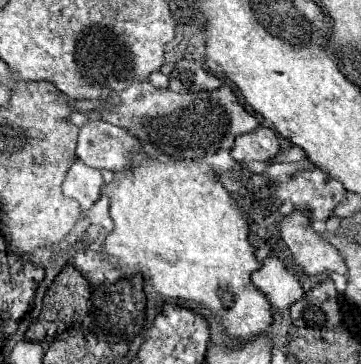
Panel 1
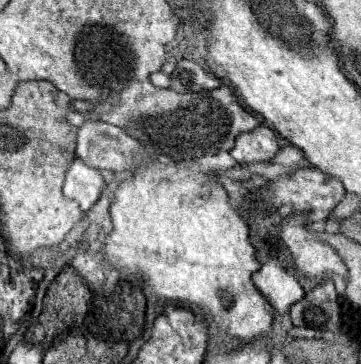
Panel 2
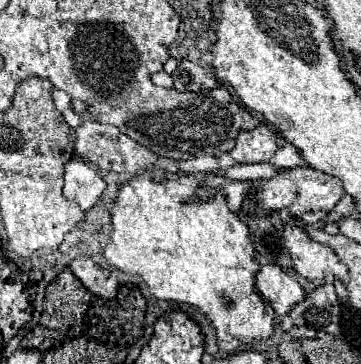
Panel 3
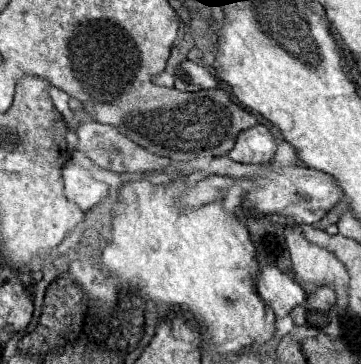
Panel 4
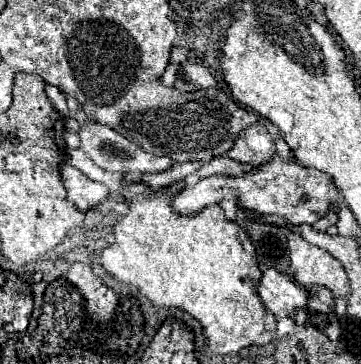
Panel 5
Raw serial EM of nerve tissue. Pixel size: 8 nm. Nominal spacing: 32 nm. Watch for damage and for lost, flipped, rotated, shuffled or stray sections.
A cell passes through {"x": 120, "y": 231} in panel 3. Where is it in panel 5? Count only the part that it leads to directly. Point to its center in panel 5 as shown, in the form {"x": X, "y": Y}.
{"x": 203, "y": 264}

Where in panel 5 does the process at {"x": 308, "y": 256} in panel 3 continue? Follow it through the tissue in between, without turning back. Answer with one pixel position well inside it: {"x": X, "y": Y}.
{"x": 311, "y": 267}

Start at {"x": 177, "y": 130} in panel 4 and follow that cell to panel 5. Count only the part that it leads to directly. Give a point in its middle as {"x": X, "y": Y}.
{"x": 92, "y": 27}

